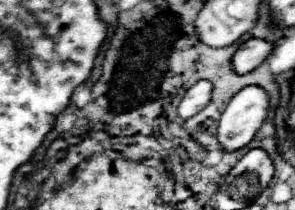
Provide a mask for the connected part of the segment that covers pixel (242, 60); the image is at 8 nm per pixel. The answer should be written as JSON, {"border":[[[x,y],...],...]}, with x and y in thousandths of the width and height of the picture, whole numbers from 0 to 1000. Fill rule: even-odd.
{"border":[[[841,186],[786,262],[786,338],[807,348],[807,357],[847,348],[854,329],[868,329],[902,281],[902,262],[915,243],[922,243],[922,214],[908,195],[895,195],[895,186]]]}

